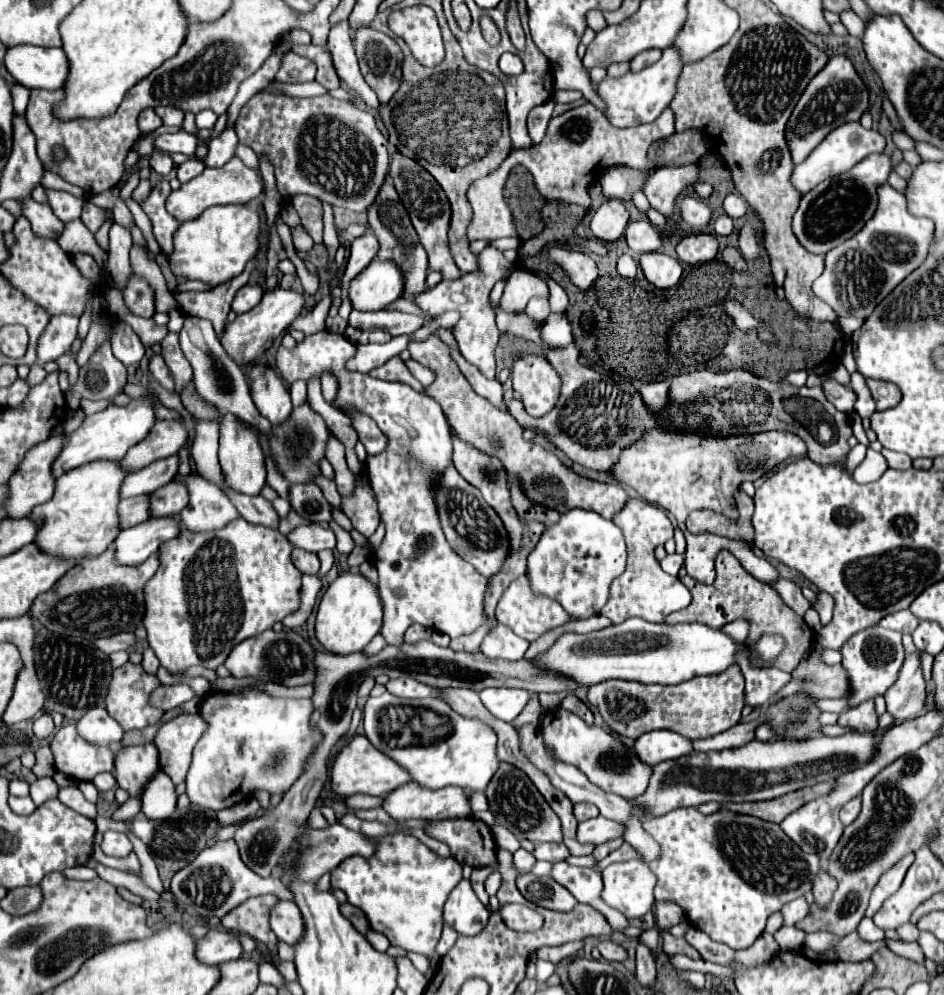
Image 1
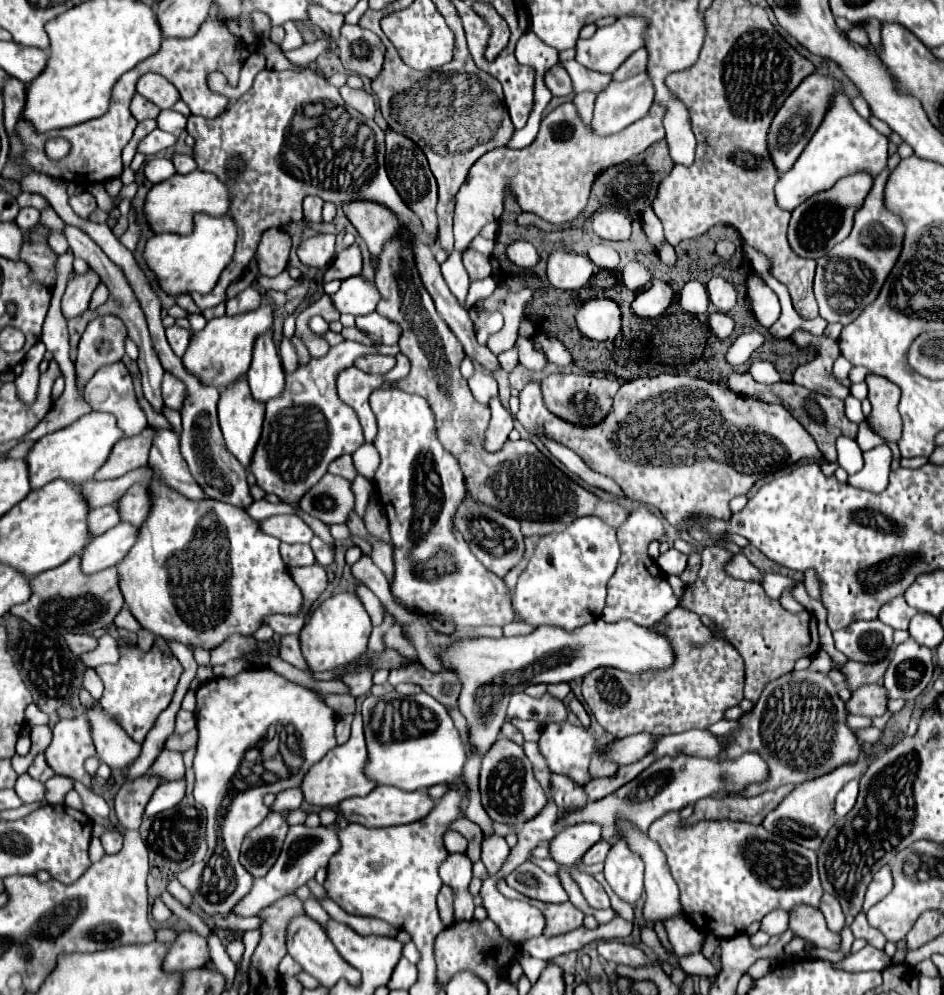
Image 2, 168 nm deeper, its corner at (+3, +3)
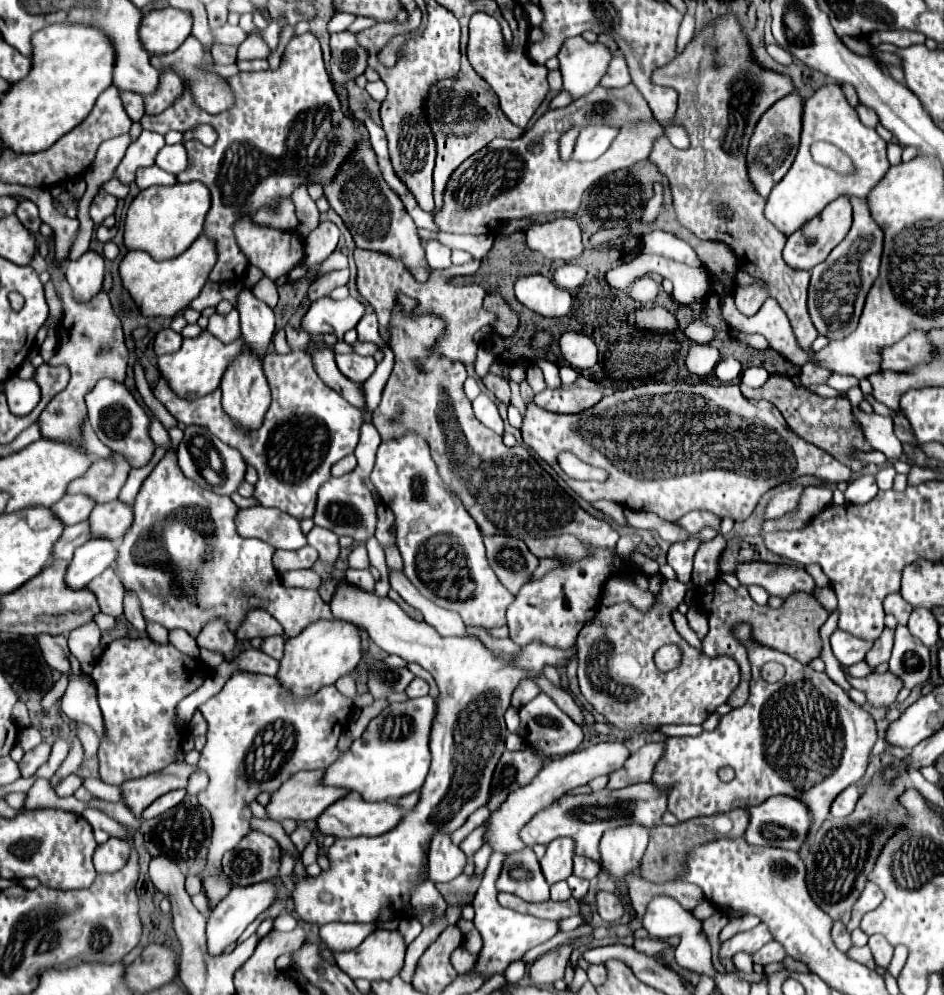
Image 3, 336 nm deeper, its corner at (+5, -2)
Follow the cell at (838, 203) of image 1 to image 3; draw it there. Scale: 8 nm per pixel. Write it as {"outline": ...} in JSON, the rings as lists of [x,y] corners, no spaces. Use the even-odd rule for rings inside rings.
{"outline":[[[839,197],[833,203],[829,203],[819,215],[809,219],[801,229],[791,233],[787,237],[787,245],[783,249],[783,259],[793,269],[805,269],[811,271],[815,265],[827,259],[827,255],[845,239],[845,235],[851,229],[851,203],[847,197]]]}

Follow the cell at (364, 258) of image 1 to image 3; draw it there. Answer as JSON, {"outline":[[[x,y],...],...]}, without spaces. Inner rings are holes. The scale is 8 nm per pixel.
{"outline":[[[339,269],[339,271],[331,271],[331,273],[325,273],[323,277],[315,279],[309,287],[309,299],[311,301],[317,301],[325,295],[329,295],[335,287],[339,285],[347,285],[349,281],[349,269]]]}

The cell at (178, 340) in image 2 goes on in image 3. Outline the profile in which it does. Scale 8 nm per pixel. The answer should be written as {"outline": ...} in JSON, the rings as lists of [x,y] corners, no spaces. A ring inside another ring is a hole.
{"outline":[[[161,329],[155,337],[155,353],[157,355],[167,355],[175,353],[181,347],[181,335],[175,333],[173,329]]]}

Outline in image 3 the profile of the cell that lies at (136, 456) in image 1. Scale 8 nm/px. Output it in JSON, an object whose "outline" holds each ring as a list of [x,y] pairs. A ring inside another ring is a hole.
{"outline":[[[113,453],[107,459],[97,459],[83,477],[69,485],[67,493],[83,493],[97,503],[109,503],[117,499],[129,471],[131,463],[123,455]]]}

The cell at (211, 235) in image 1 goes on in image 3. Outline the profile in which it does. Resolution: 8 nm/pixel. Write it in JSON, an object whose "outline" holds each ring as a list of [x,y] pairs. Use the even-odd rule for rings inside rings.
{"outline":[[[201,235],[193,241],[193,245],[185,253],[165,261],[155,261],[145,251],[129,251],[119,265],[119,273],[133,301],[137,305],[143,303],[141,305],[143,315],[175,317],[203,291],[215,263],[217,263],[217,243],[211,237]]]}

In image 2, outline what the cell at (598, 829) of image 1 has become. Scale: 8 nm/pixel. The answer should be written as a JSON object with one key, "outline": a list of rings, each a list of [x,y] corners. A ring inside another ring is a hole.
{"outline":[[[575,824],[561,830],[549,842],[551,860],[567,868],[583,858],[583,854],[601,840],[601,828],[597,824]]]}

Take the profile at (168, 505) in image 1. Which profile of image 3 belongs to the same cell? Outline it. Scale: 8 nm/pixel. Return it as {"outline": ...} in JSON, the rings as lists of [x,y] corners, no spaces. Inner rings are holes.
{"outline":[[[119,499],[97,505],[93,515],[89,515],[89,523],[93,525],[93,537],[109,537],[111,541],[119,541],[133,523],[133,507]]]}

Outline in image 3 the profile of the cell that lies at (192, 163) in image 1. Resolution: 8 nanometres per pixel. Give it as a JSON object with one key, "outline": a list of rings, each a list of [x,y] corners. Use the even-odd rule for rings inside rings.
{"outline":[[[181,143],[177,145],[165,145],[157,157],[155,157],[155,165],[159,165],[161,169],[173,173],[173,175],[179,175],[187,169],[187,153],[185,153],[185,147]]]}

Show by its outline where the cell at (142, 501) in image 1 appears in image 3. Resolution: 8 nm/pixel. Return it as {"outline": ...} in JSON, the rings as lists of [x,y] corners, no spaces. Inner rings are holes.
{"outline":[[[81,521],[77,525],[71,525],[65,529],[65,533],[61,535],[61,541],[57,541],[57,549],[53,551],[53,557],[55,559],[65,559],[65,561],[71,561],[73,557],[73,551],[87,543],[89,539],[93,537],[91,533],[91,527],[89,527],[89,521]]]}

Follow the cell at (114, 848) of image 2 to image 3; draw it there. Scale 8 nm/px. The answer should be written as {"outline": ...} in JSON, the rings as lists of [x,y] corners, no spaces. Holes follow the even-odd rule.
{"outline":[[[111,837],[107,843],[97,845],[93,863],[97,873],[113,873],[125,865],[129,857],[129,843],[119,837]]]}

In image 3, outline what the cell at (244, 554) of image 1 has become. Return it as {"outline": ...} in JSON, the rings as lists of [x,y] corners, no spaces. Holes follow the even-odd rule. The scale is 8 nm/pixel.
{"outline":[[[175,453],[173,457],[163,457],[145,479],[133,511],[133,525],[119,545],[119,555],[113,569],[125,591],[137,595],[147,623],[159,623],[169,631],[185,629],[193,639],[197,639],[201,629],[213,619],[223,619],[229,625],[229,631],[237,633],[249,611],[263,609],[283,625],[287,637],[297,637],[307,625],[319,619],[333,619],[329,605],[317,591],[293,589],[281,583],[281,575],[271,561],[275,549],[259,539],[243,539],[235,525],[239,507],[229,497],[201,493],[201,489],[197,489],[197,485],[193,485],[193,481],[181,473]]]}

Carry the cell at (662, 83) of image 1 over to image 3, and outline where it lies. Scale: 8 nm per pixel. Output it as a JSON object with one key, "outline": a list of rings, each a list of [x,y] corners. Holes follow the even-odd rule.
{"outline":[[[587,125],[581,129],[575,151],[573,151],[573,159],[577,161],[593,161],[597,157],[601,157],[609,145],[613,143],[613,139],[617,137],[619,129],[613,125]]]}

